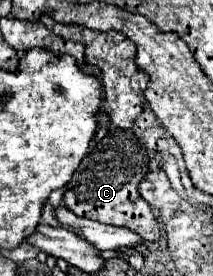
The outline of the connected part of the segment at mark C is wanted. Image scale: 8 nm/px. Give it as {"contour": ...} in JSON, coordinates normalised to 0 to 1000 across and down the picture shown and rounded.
{"contour":[[[521,467],[399,562],[399,576],[380,583],[380,598],[343,627],[343,649],[315,663],[315,678],[296,678],[296,692],[305,692],[296,736],[305,736],[305,750],[333,750],[333,764],[352,764],[352,779],[390,779],[408,793],[437,793],[488,812],[596,822],[596,830],[634,837],[681,880],[737,873],[746,866],[746,808],[737,808],[709,750],[643,699],[643,670],[671,649],[671,634],[690,634],[690,620],[700,620],[700,562],[690,562],[671,511],[615,467]]]}

